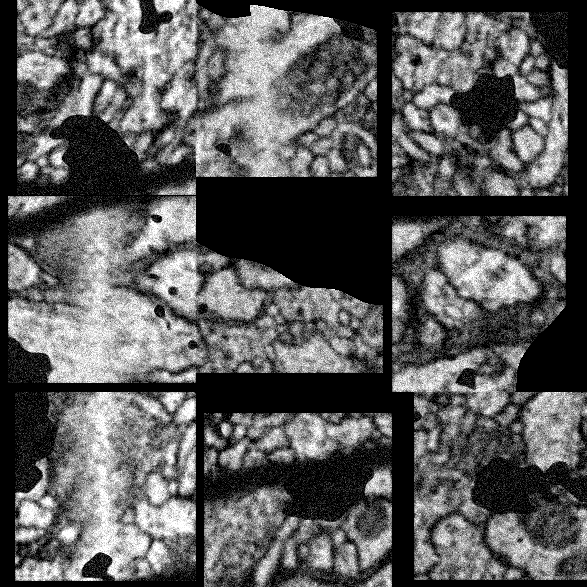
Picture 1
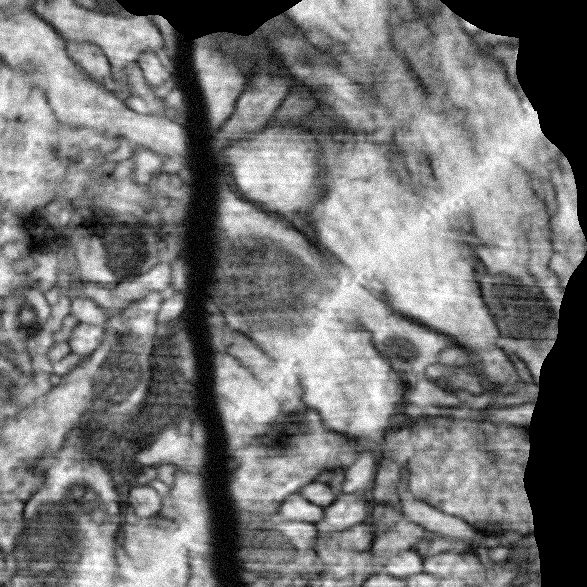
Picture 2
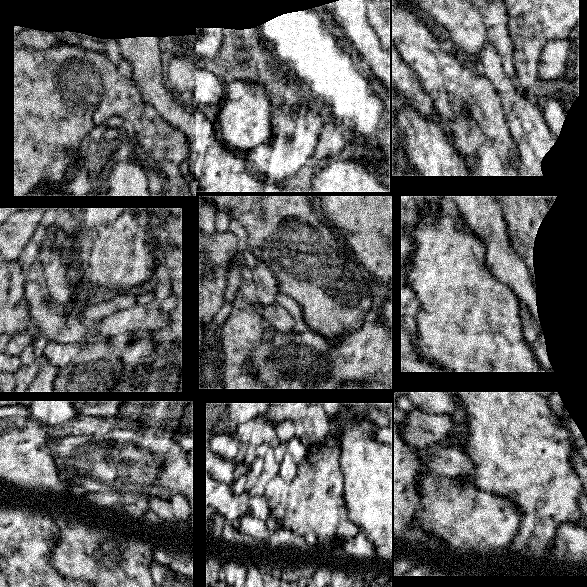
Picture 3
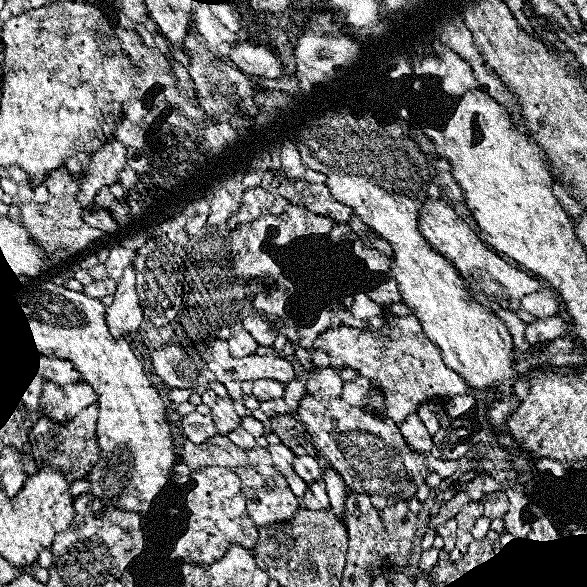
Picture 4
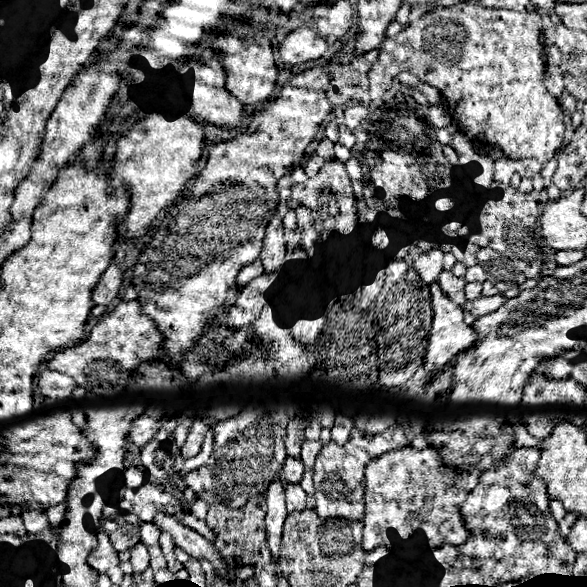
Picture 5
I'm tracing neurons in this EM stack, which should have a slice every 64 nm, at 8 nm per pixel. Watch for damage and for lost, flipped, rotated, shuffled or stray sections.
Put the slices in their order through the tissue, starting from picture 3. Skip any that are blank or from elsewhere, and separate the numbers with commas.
3, 5, 4, 1, 2

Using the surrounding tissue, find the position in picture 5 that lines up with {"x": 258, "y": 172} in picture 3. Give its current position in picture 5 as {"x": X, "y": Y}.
{"x": 246, "y": 130}

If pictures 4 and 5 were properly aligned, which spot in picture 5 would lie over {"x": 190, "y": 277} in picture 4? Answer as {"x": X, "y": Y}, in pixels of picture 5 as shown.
{"x": 367, "y": 358}

